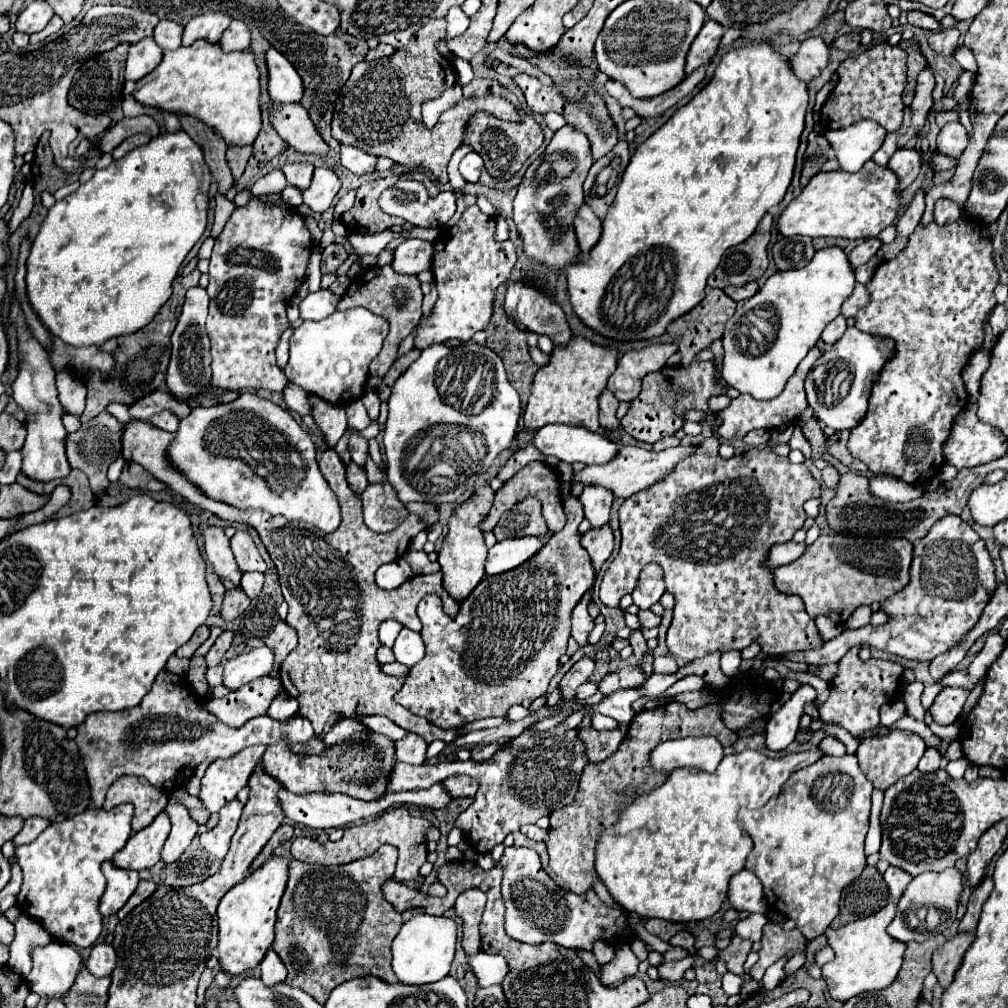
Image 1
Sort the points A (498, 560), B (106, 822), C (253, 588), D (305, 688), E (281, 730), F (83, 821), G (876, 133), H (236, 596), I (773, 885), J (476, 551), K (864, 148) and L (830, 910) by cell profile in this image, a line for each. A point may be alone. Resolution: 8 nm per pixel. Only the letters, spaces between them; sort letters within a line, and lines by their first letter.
A
B F
C
D
E
G K
H
I L
J

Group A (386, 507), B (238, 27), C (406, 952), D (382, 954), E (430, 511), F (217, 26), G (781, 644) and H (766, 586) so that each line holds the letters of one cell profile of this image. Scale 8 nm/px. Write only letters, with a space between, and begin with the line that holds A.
A
B
C
D
E
F
G H

